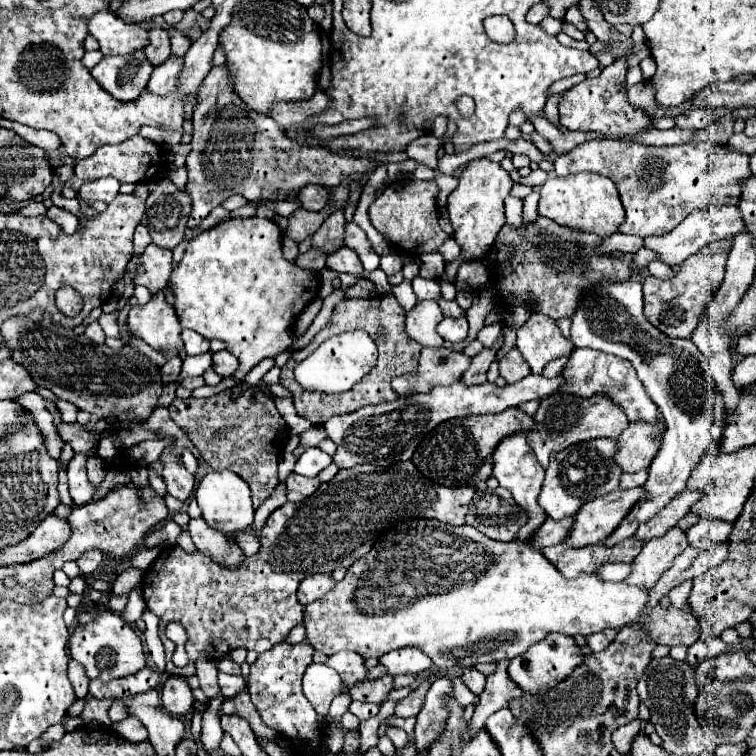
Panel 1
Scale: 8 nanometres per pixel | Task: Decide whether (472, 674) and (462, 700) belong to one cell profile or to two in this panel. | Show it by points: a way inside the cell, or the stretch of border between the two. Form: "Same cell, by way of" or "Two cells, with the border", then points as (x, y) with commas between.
Two cells, with the border (461, 677), (463, 684), (465, 684), (465, 686), (467, 686), (467, 688), (469, 688), (469, 690), (473, 694), (475, 694), (476, 697), (478, 697)

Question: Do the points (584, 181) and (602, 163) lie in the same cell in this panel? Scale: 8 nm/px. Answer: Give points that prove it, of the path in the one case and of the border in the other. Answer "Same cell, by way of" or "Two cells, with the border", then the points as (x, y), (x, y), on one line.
Two cells, with the border (555, 174), (563, 177), (579, 172), (592, 172), (610, 178), (617, 187), (626, 212), (625, 223), (620, 225), (619, 231)

